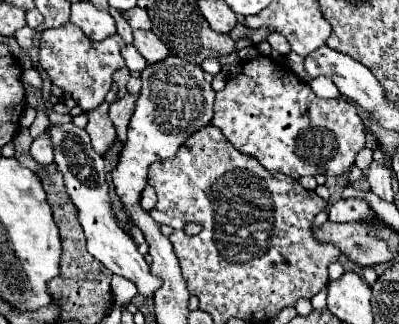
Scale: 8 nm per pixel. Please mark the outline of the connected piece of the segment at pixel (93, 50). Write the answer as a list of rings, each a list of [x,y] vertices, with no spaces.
[[[67,22],[59,28],[43,30],[39,62],[47,76],[51,78],[51,82],[59,86],[63,92],[67,92],[81,106],[83,112],[89,112],[105,100],[107,92],[113,86],[113,74],[125,68],[125,60],[121,56],[123,48],[125,42],[121,40],[119,34],[113,34],[111,38],[105,38],[101,42],[93,42],[75,24]]]

